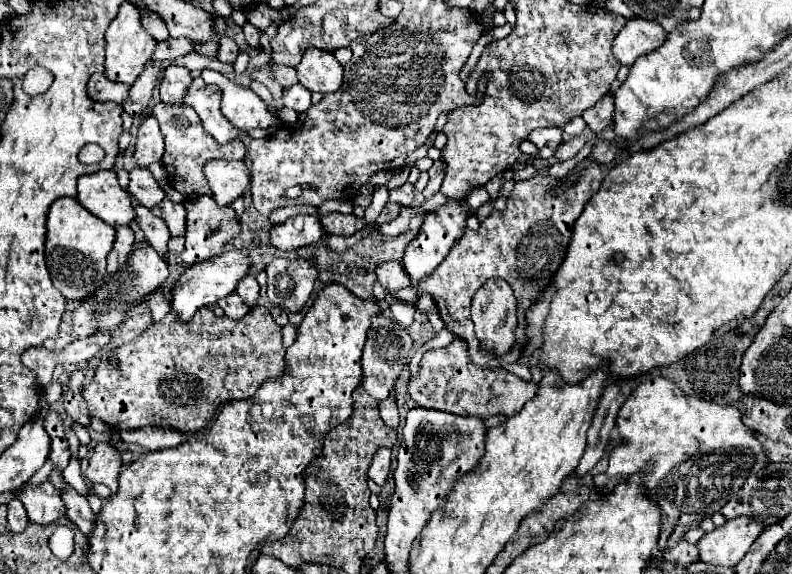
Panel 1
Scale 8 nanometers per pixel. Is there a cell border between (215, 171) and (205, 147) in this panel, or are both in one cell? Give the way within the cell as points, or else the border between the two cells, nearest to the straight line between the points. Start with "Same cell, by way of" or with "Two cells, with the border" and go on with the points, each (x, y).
Two cells, with the border (213, 197), (213, 193), (211, 193), (211, 188), (208, 184), (204, 172), (204, 166), (211, 161), (245, 161)

